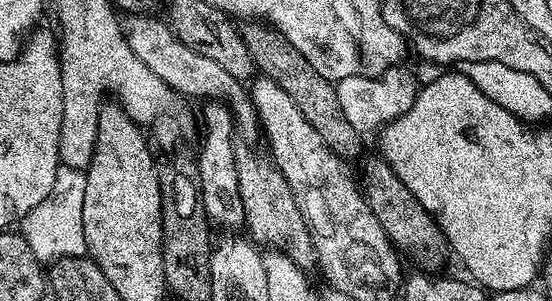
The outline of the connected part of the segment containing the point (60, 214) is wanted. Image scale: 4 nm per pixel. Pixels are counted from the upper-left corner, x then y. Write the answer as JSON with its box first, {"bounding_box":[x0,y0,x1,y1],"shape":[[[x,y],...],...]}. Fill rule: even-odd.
{"bounding_box":[20,164,87,263],"shape":[[[61,164],[56,169],[54,186],[50,195],[42,199],[36,207],[21,220],[20,234],[26,239],[36,259],[51,263],[64,257],[80,257],[87,254],[85,232],[82,228],[82,202],[85,198],[87,174],[76,168]]]}

